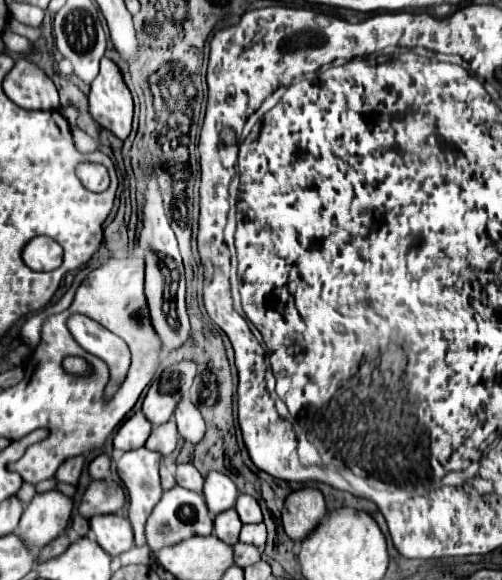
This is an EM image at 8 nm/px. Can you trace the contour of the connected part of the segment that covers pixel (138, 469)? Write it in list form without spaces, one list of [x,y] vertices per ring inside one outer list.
[[[137,448],[137,450],[129,450],[125,452],[119,460],[117,460],[117,474],[123,482],[123,486],[129,492],[129,520],[133,524],[133,532],[135,532],[135,544],[143,546],[145,544],[145,520],[149,516],[149,512],[153,510],[153,506],[159,502],[163,490],[159,484],[159,460],[161,454],[151,452],[147,448]]]

